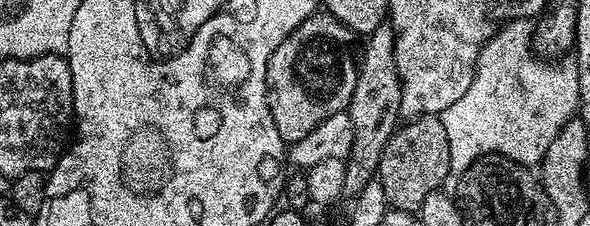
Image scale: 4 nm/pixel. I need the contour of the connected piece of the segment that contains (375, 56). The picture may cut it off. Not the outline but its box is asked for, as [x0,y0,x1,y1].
[343,25,401,197]

